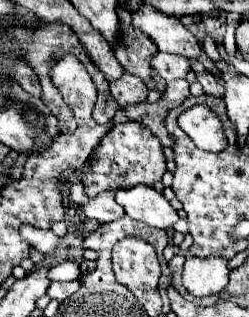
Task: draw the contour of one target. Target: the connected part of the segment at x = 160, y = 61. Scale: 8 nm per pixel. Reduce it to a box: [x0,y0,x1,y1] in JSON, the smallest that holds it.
[152,52,190,80]

